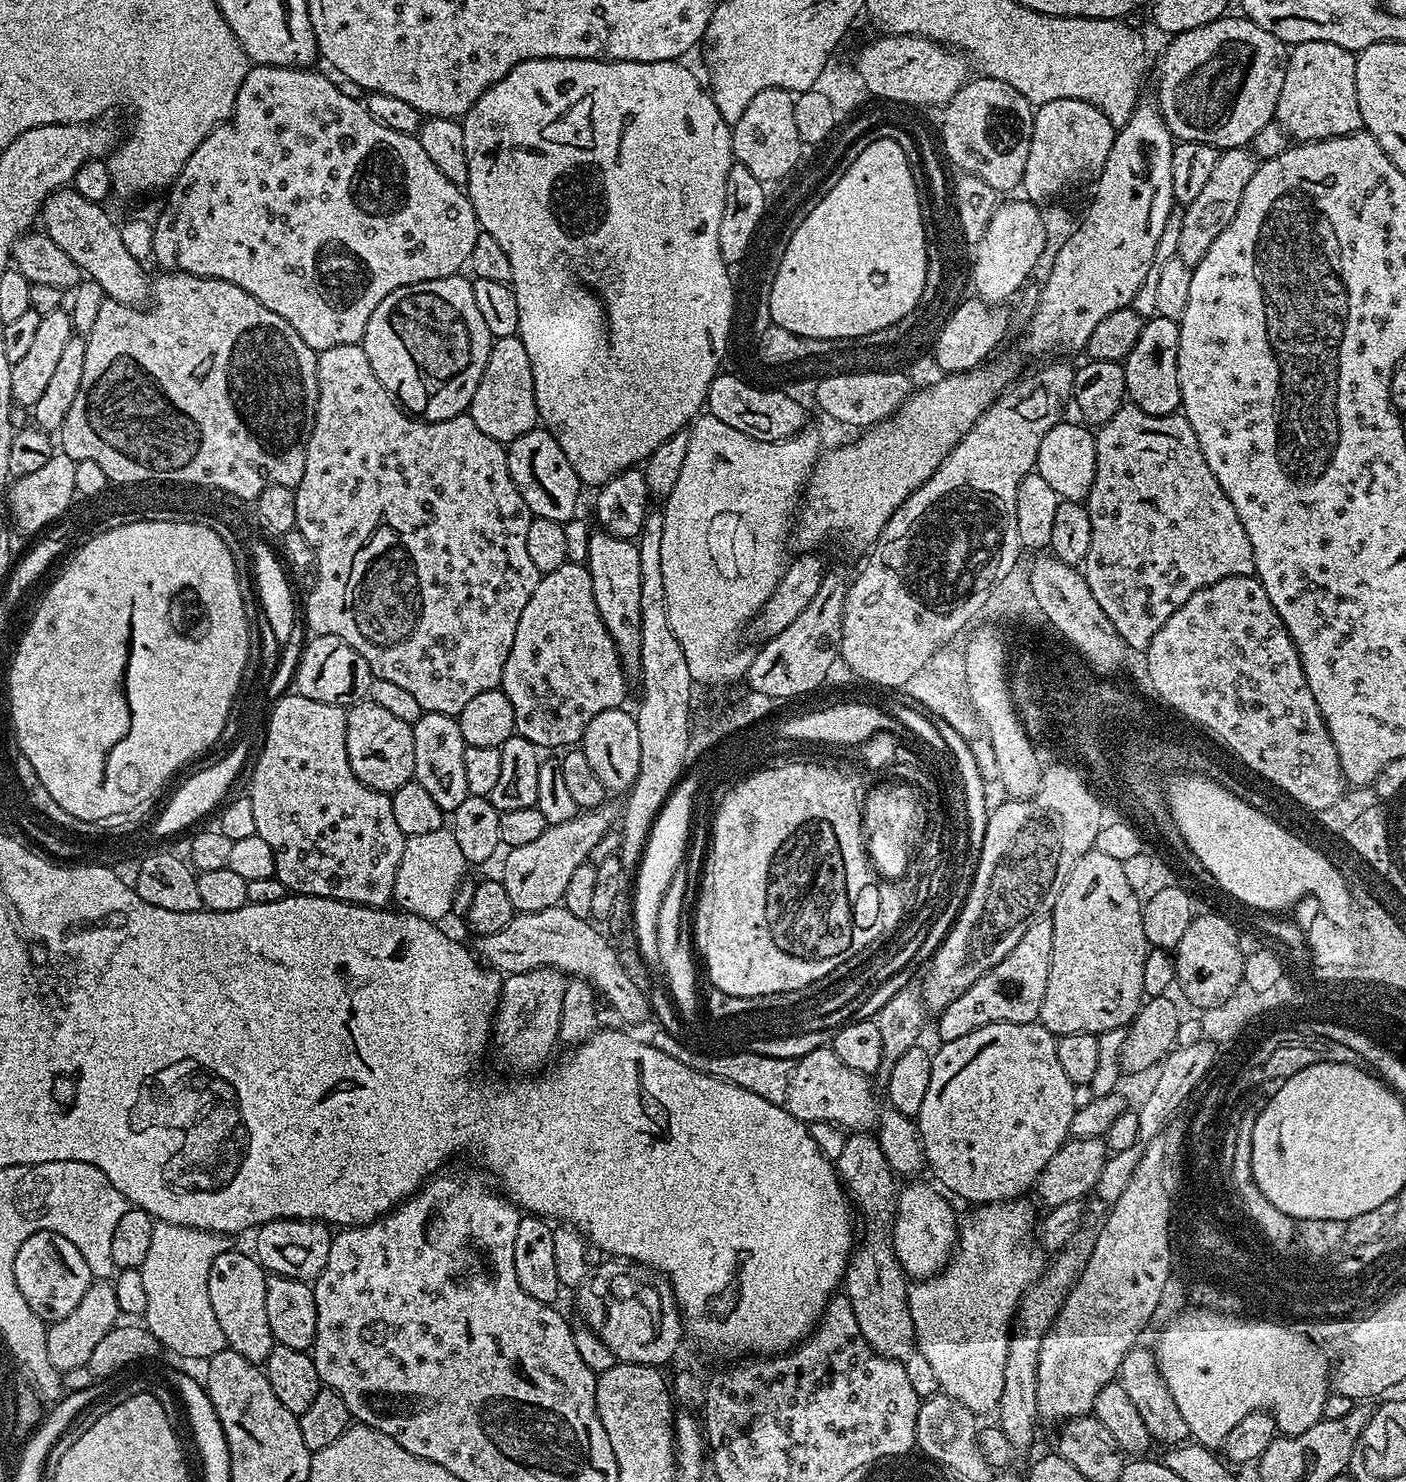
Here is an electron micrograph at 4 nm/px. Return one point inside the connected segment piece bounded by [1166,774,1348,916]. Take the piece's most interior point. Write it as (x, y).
(1252, 859)

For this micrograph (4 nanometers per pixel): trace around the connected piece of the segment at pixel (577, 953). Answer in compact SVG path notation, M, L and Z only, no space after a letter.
M563 906L534 910L533 912L516 912L512 921L502 930L483 933L479 937L475 951L479 959L487 967L501 974L523 974L535 968L557 968L572 978L587 980L601 997L608 999L608 1004L628 1024L640 1024L650 1016L650 996L643 988L639 988L624 969L623 963L616 961L616 952L608 945L608 940L592 925L592 922L570 914Z

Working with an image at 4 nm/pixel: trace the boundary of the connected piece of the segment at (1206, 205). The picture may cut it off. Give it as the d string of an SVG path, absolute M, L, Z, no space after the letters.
M1247 147L1225 148L1220 152L1218 162L1214 162L1214 170L1206 181L1206 187L1198 193L1198 198L1184 208L1184 217L1178 222L1180 237L1176 240L1175 255L1189 266L1195 266L1210 250L1210 242L1222 234L1228 223L1234 218L1238 210L1238 202L1242 202L1242 194L1254 178L1258 167L1258 160Z

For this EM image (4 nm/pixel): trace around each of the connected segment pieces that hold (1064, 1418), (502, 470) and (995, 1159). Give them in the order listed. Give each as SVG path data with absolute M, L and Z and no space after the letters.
M1151 1142L1143 1145L1140 1153L1140 1161L1137 1168L1133 1172L1133 1176L1129 1180L1124 1192L1118 1199L1110 1204L1112 1213L1104 1220L1104 1225L1100 1228L1100 1233L1096 1236L1096 1241L1092 1244L1092 1253L1088 1256L1088 1261L1079 1269L1078 1275L1072 1282L1072 1288L1068 1292L1068 1296L1064 1300L1064 1304L1060 1308L1052 1325L1049 1326L1048 1332L1041 1340L1041 1350L1038 1352L1037 1364L1037 1414L1041 1421L1044 1420L1060 1420L1059 1422L1067 1422L1076 1420L1080 1416L1087 1416L1092 1412L1094 1402L1098 1398L1098 1394L1106 1385L1113 1383L1120 1375L1120 1367L1122 1366L1122 1358L1126 1358L1126 1354L1132 1348L1137 1347L1140 1331L1147 1326L1152 1320L1152 1315L1156 1312L1156 1307L1162 1304L1164 1300L1163 1290L1166 1286L1166 1280L1171 1274L1168 1261L1168 1248L1166 1247L1165 1230L1170 1227L1167 1221L1167 1200L1164 1196L1164 1189L1160 1186L1160 1158L1163 1147L1158 1143Z
M360 344L332 346L330 350L317 355L316 365L318 406L308 439L306 470L302 482L295 487L295 531L302 533L306 542L310 542L316 551L316 585L308 592L304 616L315 635L337 636L354 646L358 654L368 659L379 679L395 682L397 686L402 686L402 690L414 694L418 706L424 712L442 712L447 716L459 717L466 702L492 688L500 688L502 670L514 646L518 618L540 585L542 575L534 562L530 562L530 553L526 550L526 530L530 530L530 522L534 517L510 478L505 445L490 438L490 434L482 434L468 414L442 422L428 422L405 412L385 390L382 382L378 382L378 374L374 374L374 366L370 366L370 358L366 358Z
M991 1024L982 1026L970 1034L965 1034L962 1038L954 1038L954 1042L943 1042L940 1049L935 1049L932 1058L932 1069L930 1070L930 1087L926 1089L926 1099L922 1102L922 1110L918 1117L918 1131L920 1133L920 1145L924 1148L924 1158L927 1167L932 1167L932 1172L941 1180L939 1183L953 1197L961 1196L964 1200L969 1200L969 1205L977 1204L997 1204L1000 1200L1014 1200L1025 1195L1024 1192L1033 1187L1036 1179L1046 1170L1046 1162L1058 1154L1060 1147L1069 1139L1072 1130L1072 1119L1078 1107L1076 1100L1077 1085L1066 1078L1062 1071L1062 1065L1058 1063L1058 1050L1056 1049L1057 1037L1052 1035L1050 1030L1046 1030L1043 1024Z

